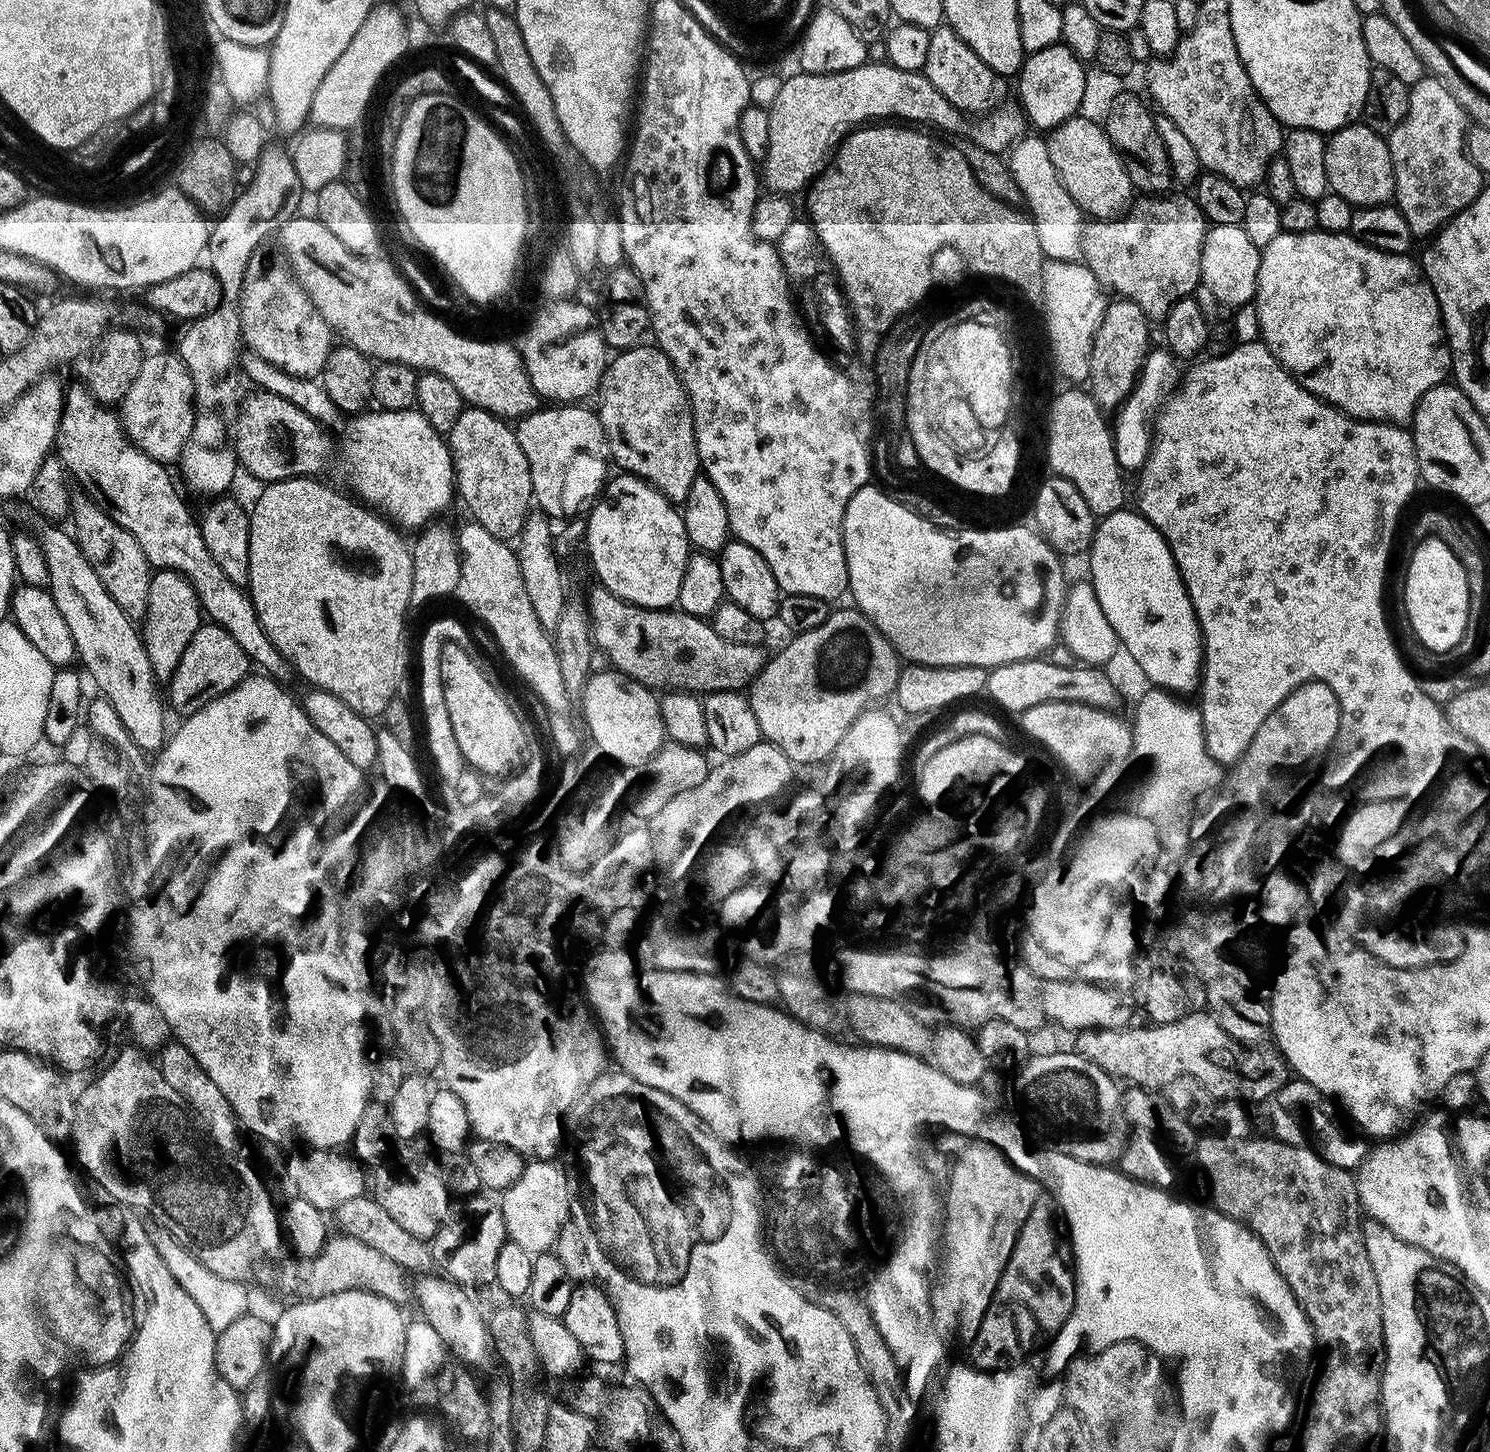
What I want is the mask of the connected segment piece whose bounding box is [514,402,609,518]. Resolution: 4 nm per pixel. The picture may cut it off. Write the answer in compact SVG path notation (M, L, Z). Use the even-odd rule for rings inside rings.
M568 402L563 406L546 406L523 417L515 425L518 444L529 462L532 499L535 507L549 518L564 516L562 510L562 478L567 464L576 454L592 454L605 459L609 455L607 432L599 415L588 408Z

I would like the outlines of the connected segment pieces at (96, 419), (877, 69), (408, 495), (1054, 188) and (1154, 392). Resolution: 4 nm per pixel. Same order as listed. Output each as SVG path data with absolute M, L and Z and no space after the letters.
M83 383L76 384L67 389L64 397L64 413L60 419L60 435L58 437L58 457L67 468L67 475L73 481L76 480L89 492L89 497L99 499L106 505L107 511L131 534L142 546L142 554L148 559L149 565L153 569L169 569L180 572L192 584L193 590L196 591L197 598L200 600L200 606L203 615L211 623L226 630L238 646L248 655L249 661L256 664L257 669L263 670L277 682L293 679L294 673L292 665L283 654L266 638L266 630L262 630L262 622L258 622L258 614L252 605L252 598L241 585L230 582L226 574L222 571L222 566L214 562L210 550L206 550L206 542L200 533L200 525L197 517L192 517L192 512L188 509L186 501L180 497L180 492L176 489L176 484L172 481L172 476L168 473L169 469L160 464L154 458L150 458L146 453L137 446L125 432L124 426L119 415L116 416L111 407L105 406L96 399Z
M871 61L866 62L860 67L855 67L854 70L842 70L834 74L810 74L809 72L797 71L796 76L792 76L789 80L785 79L780 85L778 94L774 98L774 102L768 108L768 117L770 118L770 146L768 153L764 156L762 161L762 180L769 184L771 191L776 194L793 194L801 188L807 189L812 181L824 171L830 157L833 155L834 149L839 145L840 141L853 131L857 126L863 125L866 118L886 118L888 116L896 116L902 118L904 122L912 124L928 124L934 126L944 132L945 134L956 134L961 131L960 124L963 120L962 113L954 107L950 102L946 101L945 95L938 91L928 76L917 70L898 69L895 65L885 61Z
M418 410L372 411L353 415L349 419L352 421L349 422L348 429L344 432L344 460L352 467L351 491L365 505L383 513L393 525L401 529L420 530L433 518L439 517L439 512L444 512L451 506L452 498L454 500L454 493L457 491L449 441L436 432L434 426L430 426L430 422L426 422L426 418Z
M1028 134L1020 138L1009 151L1010 172L1021 190L1025 207L1027 205L1030 208L1028 212L1035 222L1035 229L1038 230L1038 238L1042 243L1045 257L1075 263L1083 255L1081 239L1084 236L1084 213L1061 184L1050 160L1047 141L1041 135L1032 135L1036 136Z
M1167 350L1151 351L1148 361L1144 364L1143 371L1140 372L1140 379L1136 382L1136 387L1132 395L1124 401L1119 409L1116 424L1114 420L1114 439L1116 441L1116 454L1120 467L1125 470L1139 470L1144 466L1144 459L1148 456L1148 450L1152 447L1154 439L1154 421L1161 411L1162 405L1172 395L1181 379L1182 372L1176 369L1178 365L1177 357Z

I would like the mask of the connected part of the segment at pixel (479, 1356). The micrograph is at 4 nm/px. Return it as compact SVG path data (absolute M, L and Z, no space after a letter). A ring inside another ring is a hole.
M426 1274L420 1279L418 1300L423 1310L423 1319L430 1322L439 1335L445 1347L453 1357L458 1356L462 1361L474 1368L486 1368L494 1360L494 1343L487 1327L487 1313L482 1310L477 1300L469 1293L465 1285L461 1285L451 1277Z

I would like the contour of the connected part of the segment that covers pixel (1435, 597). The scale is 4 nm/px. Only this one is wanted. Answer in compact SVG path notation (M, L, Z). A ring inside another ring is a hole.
M1424 538L1408 560L1408 577L1404 580L1404 608L1408 611L1408 624L1413 634L1430 651L1451 653L1469 624L1469 606L1468 575L1462 570L1462 562L1458 562L1454 550L1450 550L1446 542Z

